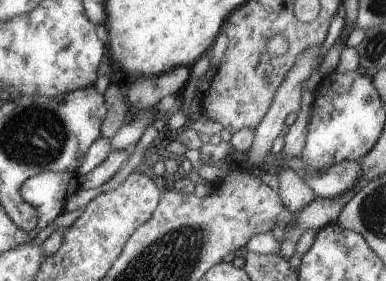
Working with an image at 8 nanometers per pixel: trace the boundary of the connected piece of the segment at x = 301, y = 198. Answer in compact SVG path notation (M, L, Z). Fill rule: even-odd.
M291 167L279 174L277 190L284 208L290 213L303 210L317 198L313 189Z

